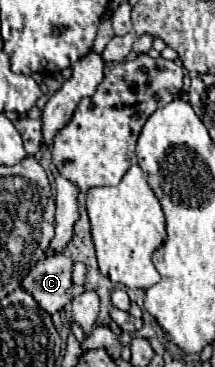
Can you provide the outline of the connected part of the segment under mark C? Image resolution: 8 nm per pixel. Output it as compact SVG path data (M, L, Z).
M50 255L30 269L22 281L22 289L52 315L72 301L72 267L74 263L68 255Z

